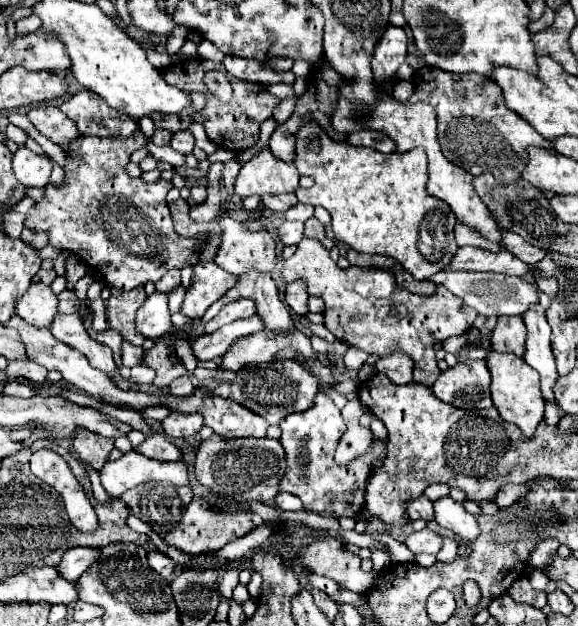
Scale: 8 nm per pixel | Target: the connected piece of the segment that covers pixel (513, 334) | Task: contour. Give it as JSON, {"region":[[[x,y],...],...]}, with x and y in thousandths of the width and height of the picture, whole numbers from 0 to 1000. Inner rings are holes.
{"region":[[[862,510],[851,529],[851,561],[858,564],[889,564],[893,570],[907,570],[910,551],[910,522],[903,510]]]}

